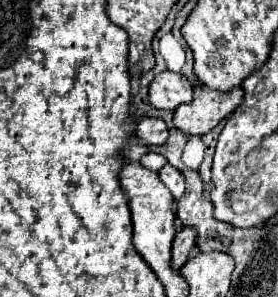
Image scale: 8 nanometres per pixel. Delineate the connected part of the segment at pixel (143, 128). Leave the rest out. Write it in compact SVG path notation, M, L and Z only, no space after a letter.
M142 117L136 129L136 135L148 143L148 145L164 145L168 139L168 127L162 119L152 119L152 117Z

